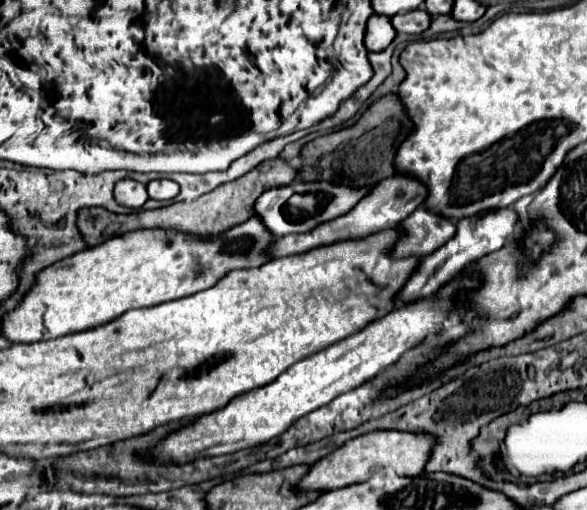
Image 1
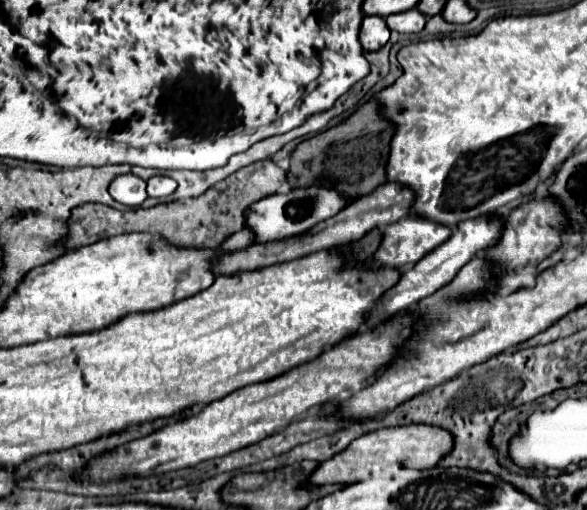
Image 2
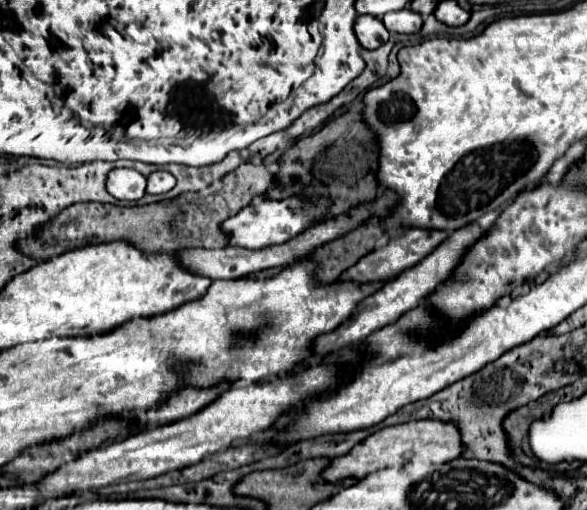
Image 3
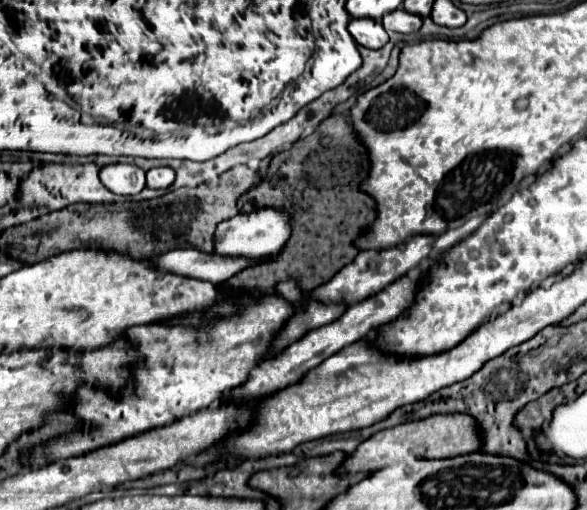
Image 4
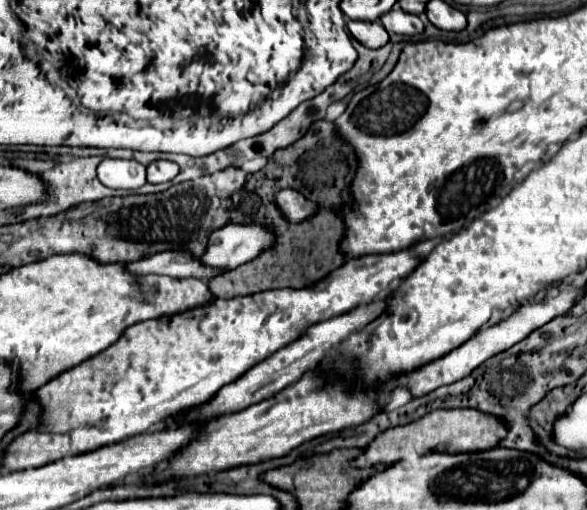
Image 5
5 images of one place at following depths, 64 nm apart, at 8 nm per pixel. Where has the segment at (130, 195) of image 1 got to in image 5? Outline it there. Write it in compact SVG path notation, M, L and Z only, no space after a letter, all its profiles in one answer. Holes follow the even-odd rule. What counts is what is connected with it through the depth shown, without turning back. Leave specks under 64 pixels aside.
M108 160L98 166L98 178L114 190L136 190L146 184L146 168L136 160Z

